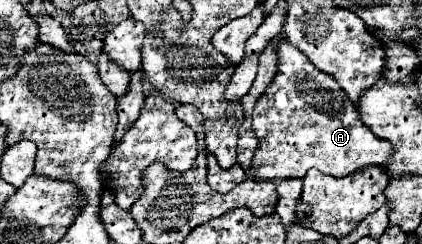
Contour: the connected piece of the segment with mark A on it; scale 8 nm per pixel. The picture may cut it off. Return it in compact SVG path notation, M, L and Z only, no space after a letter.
M284 41L278 47L278 73L254 107L252 127L260 141L252 171L252 175L258 179L288 179L288 177L302 179L306 171L312 167L320 169L326 175L346 177L366 165L384 165L394 153L394 145L390 141L376 137L362 123L356 105L346 97L346 93L342 93L334 77L314 69L308 57L302 55L298 49L294 49L288 41Z

